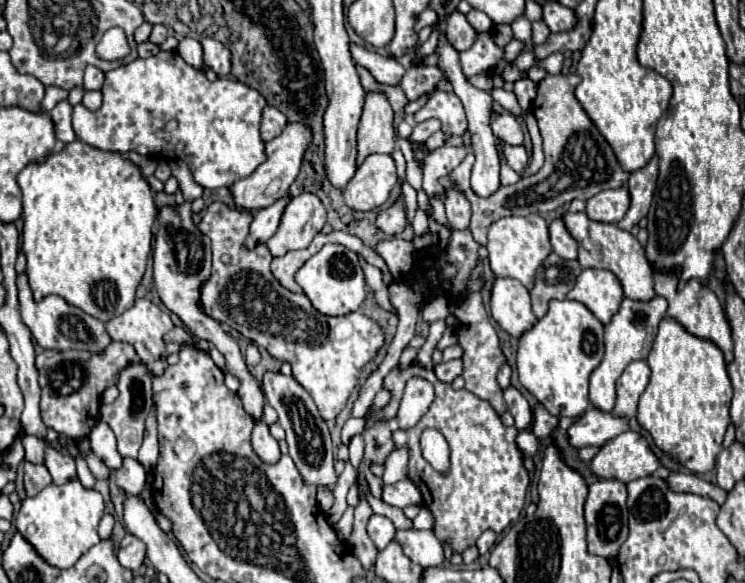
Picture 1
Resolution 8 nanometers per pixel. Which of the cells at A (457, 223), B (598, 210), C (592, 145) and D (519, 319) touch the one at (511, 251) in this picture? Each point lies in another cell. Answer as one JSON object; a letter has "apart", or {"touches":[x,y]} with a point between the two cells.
{"A":"apart","B":"apart","C":{"touches":[508,216]},"D":{"touches":[514,278]}}

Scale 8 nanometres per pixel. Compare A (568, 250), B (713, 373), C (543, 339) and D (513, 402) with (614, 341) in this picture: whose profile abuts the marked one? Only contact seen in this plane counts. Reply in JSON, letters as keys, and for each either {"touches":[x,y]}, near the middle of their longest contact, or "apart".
{"A":"apart","B":{"touches":[655,337]},"C":{"touches":[597,365]},"D":"apart"}

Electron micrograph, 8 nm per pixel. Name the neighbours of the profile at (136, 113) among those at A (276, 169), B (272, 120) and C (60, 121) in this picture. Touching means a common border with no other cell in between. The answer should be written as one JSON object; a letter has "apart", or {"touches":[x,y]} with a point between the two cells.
{"A":{"touches":[256,168]},"B":{"touches":[260,125]},"C":{"touches":[72,124]}}

